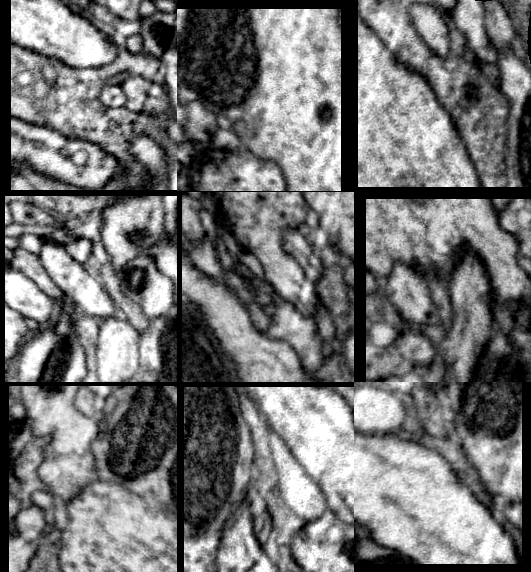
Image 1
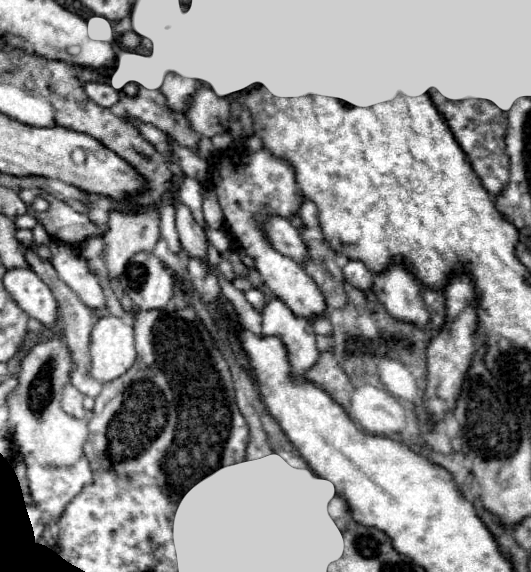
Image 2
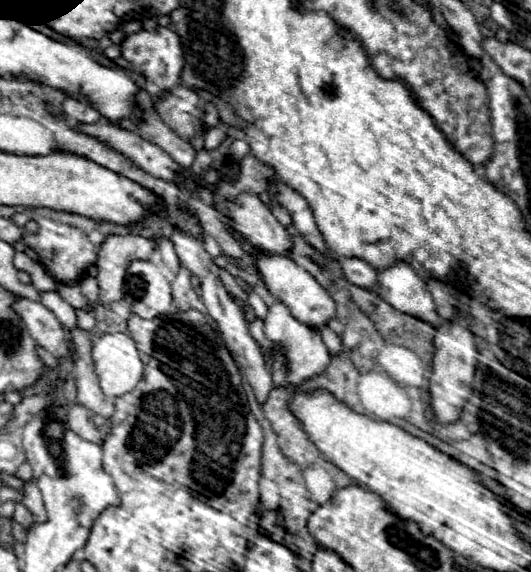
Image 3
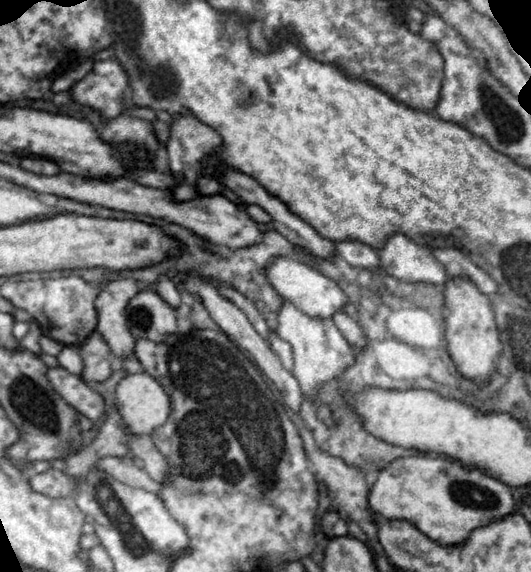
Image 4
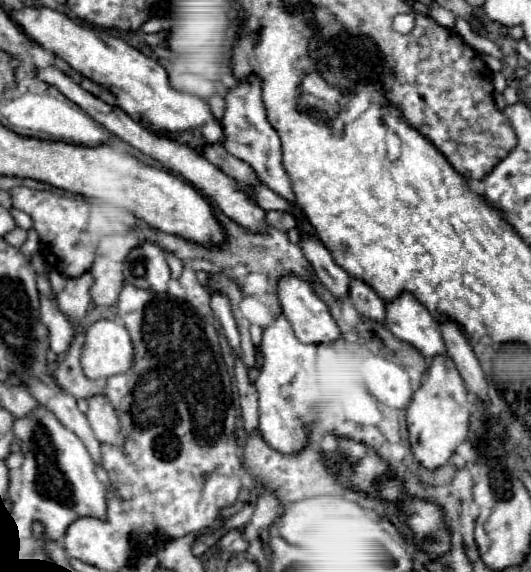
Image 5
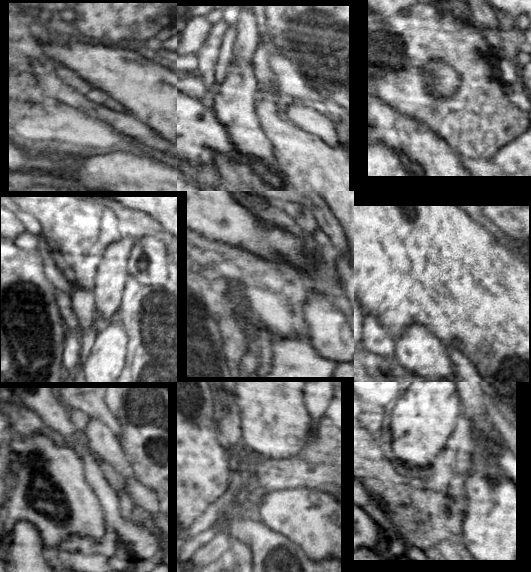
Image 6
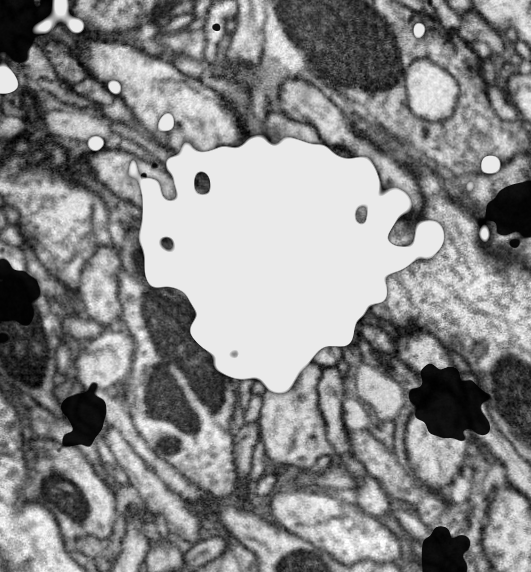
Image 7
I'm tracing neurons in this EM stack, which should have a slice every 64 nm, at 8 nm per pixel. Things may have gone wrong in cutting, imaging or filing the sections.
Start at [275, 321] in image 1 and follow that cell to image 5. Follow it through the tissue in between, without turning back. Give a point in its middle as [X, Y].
[289, 389]

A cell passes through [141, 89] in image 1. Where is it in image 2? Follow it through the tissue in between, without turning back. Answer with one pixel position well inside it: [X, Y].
[148, 105]

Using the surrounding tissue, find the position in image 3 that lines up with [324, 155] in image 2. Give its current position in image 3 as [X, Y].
[310, 150]

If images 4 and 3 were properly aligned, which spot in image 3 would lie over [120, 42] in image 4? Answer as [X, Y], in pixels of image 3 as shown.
[191, 12]

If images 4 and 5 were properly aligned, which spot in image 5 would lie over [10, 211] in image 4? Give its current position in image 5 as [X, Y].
[56, 122]

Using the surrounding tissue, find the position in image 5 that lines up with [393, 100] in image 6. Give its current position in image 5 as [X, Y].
[386, 114]

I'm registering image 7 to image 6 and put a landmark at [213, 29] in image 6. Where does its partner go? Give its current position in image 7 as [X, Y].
[218, 10]

